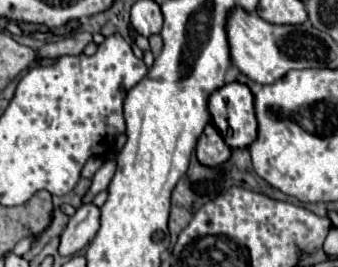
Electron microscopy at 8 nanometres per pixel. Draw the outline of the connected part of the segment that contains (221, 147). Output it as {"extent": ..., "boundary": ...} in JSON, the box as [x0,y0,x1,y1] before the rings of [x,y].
{"extent":[197,123,231,167],"boundary":[[[209,123],[197,141],[199,163],[205,167],[217,167],[217,165],[225,163],[229,159],[229,155],[231,155],[231,147],[221,139],[215,125]]]}

